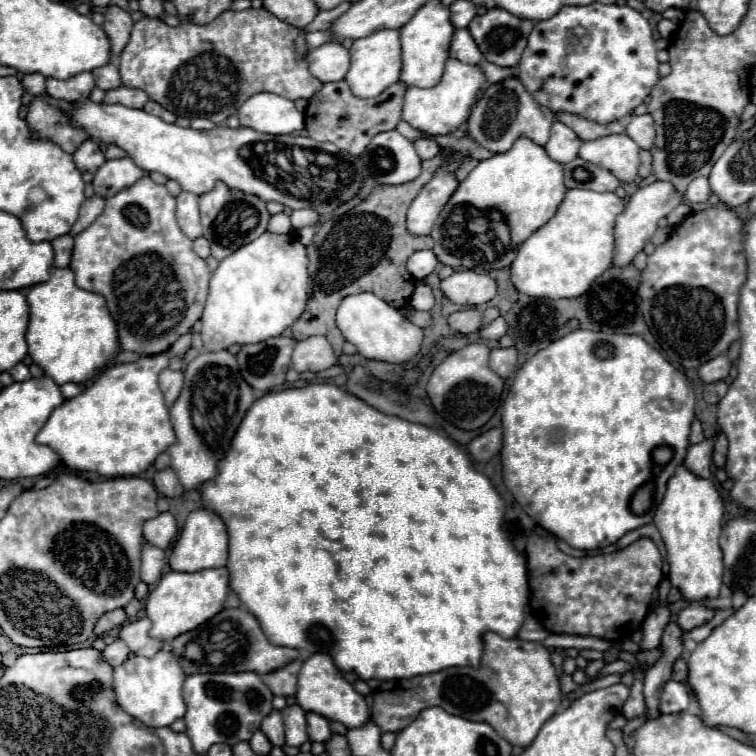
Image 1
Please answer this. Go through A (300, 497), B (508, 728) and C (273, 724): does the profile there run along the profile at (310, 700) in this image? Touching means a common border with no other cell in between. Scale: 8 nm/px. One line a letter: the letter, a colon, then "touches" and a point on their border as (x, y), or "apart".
A: touches (331, 657)
B: touches (371, 712)
C: apart

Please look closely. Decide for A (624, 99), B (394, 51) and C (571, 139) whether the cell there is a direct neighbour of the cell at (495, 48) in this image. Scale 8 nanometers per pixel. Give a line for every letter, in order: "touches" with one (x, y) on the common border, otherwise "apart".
A: touches (525, 44)
B: apart
C: apart

